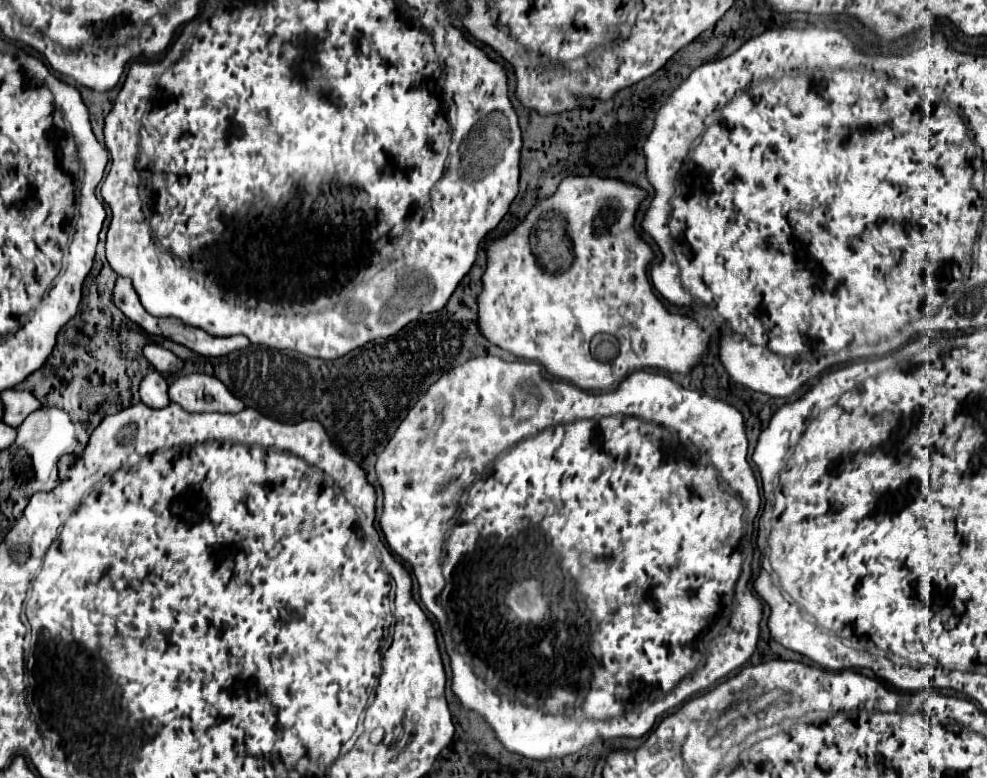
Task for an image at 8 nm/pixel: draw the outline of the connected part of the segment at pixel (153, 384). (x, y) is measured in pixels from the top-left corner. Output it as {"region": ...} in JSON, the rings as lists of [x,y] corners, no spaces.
{"region":[[[158,371],[148,373],[144,377],[144,381],[140,383],[140,397],[142,397],[142,403],[152,407],[152,409],[168,407],[170,405],[170,397],[168,397],[166,379]]]}

